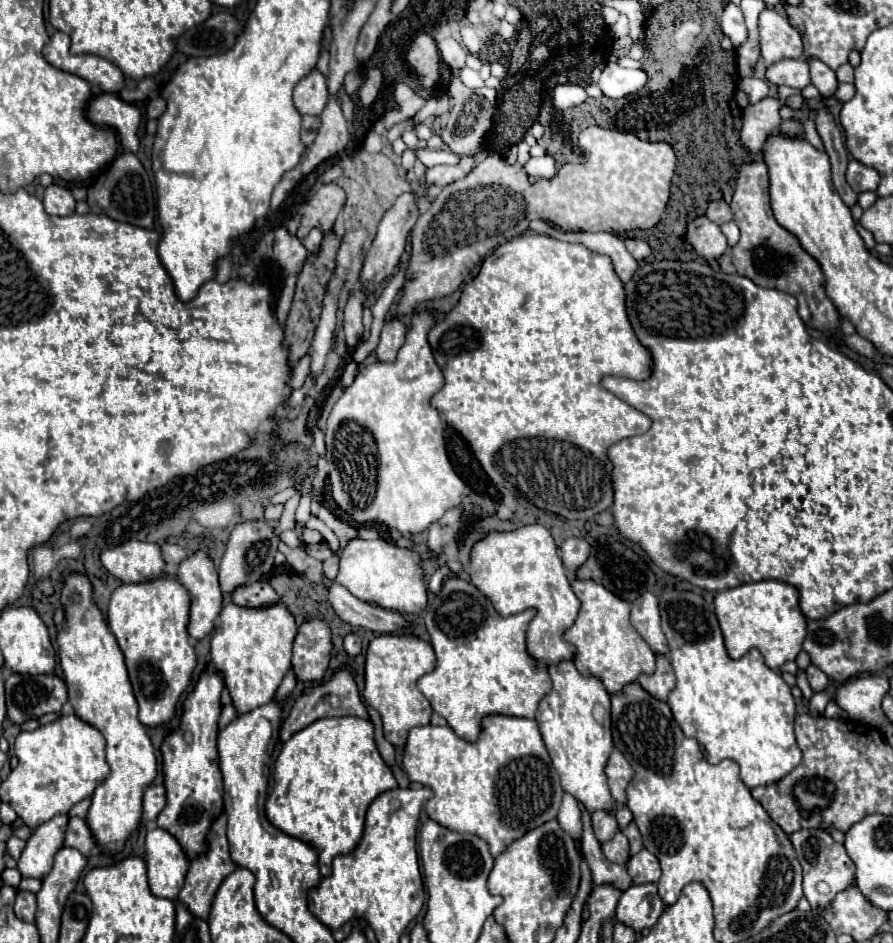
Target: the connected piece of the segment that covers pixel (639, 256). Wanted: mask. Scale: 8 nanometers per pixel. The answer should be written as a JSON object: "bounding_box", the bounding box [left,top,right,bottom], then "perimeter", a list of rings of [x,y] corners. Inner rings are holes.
{"bounding_box":[625,238,651,260],"perimeter":[[[627,238],[625,240],[625,246],[627,250],[633,254],[635,260],[645,260],[649,254],[651,254],[651,248],[645,240],[639,240],[639,238]]]}

